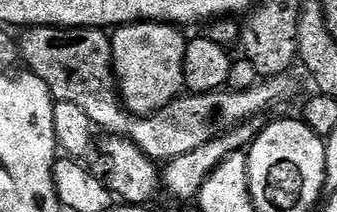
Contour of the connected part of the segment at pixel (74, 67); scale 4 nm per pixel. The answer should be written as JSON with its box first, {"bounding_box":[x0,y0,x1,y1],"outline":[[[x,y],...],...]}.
{"bounding_box":[21,27,295,161],"outline":[[[33,27],[24,35],[27,36],[23,43],[21,39],[22,62],[26,70],[49,85],[51,96],[56,101],[78,105],[100,132],[131,139],[156,161],[181,157],[181,153],[198,149],[200,145],[205,145],[205,141],[213,141],[239,124],[262,116],[262,111],[289,98],[295,87],[291,77],[276,75],[274,79],[263,79],[244,91],[224,89],[204,95],[184,93],[165,109],[136,117],[127,110],[120,96],[115,69],[111,65],[111,36],[106,30],[97,27]]]}

